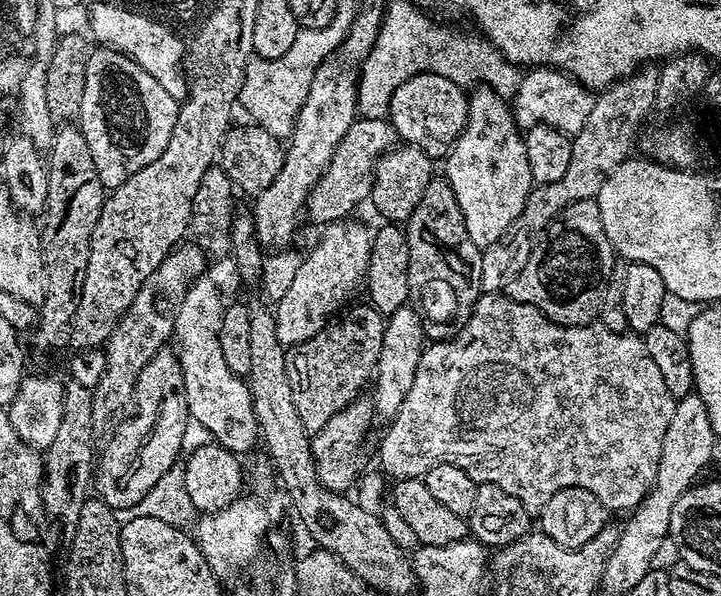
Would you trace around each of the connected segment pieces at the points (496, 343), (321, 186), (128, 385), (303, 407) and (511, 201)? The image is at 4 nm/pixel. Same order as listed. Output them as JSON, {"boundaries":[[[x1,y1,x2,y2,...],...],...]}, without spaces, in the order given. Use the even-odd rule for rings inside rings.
{"boundaries":[[[506,294,481,295,472,317,457,336,429,343,420,355,414,382,402,406,391,417,389,424,392,425,380,444,379,467,389,477,396,480,417,479,414,474,414,436,418,434,418,420,412,418,424,416,428,420,426,410,430,410,430,418,436,420,442,416,438,418,438,422,442,420,442,436,450,432,450,420,456,422,454,398,462,382,468,382,468,390,476,390,478,414,488,414,486,428,476,422,476,428,468,430,468,434,472,432,468,448,472,450,474,446,476,450,488,450,492,460,506,460,506,464,510,464,512,470,518,468,518,472,520,468,526,470,528,464,528,474,522,478,494,476,493,485,528,484,528,488,507,488,506,494,514,494,529,514,539,514,546,502,558,494,558,490,567,488,590,490,590,494,594,494,610,510,635,510,654,486,666,426,670,426,670,418,674,418,677,400,670,390,666,390,662,373,658,371,658,366,654,366,654,358,650,358,639,335,611,332,598,322,568,328,548,320,534,306,511,300]],[[357,118,346,130,342,142,338,142,338,150,334,150,334,158,330,158,330,166,318,178,316,188,312,191,306,205,307,219,312,219,319,226,327,226,353,215,352,211,360,203,367,201,372,195,372,183,376,173,376,163,383,153,397,147,398,137,392,121,387,118]],[[184,242,173,248,172,252,158,266,150,278,138,290,130,310,114,328,107,344,103,345,106,354,106,374,102,374,102,382,92,389,92,405,94,406,93,433,111,433,112,429,129,415,136,399,138,376,158,354,173,339,176,331,176,315,182,306,182,298,188,293,188,288,194,280,199,280,205,275,204,268,206,255,195,242]],[[363,303,357,308,349,307,348,316,342,317,341,320,338,320,339,318,330,319,324,328,318,330,312,338,287,349,286,371,289,374,289,382,294,394,295,409,298,410,302,424,309,434,320,432,322,426,326,426,326,422,330,422,330,418,334,418,334,414,338,414,338,410,353,404,363,393,360,391,367,384,369,387,370,381,373,379,376,364,382,354,386,316,385,313,373,308,371,303]],[[473,87,468,97,468,121,443,164,443,175,458,198,474,246,481,250,489,248,515,225,534,187,513,105,492,88]]]}

